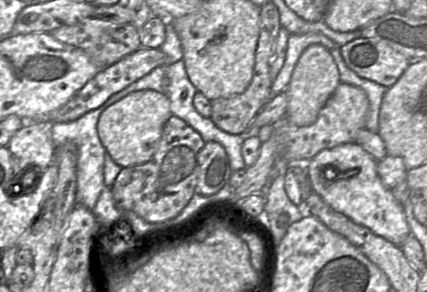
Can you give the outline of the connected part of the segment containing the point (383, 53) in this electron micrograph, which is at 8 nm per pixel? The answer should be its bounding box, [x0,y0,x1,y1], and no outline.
[340,38,410,88]

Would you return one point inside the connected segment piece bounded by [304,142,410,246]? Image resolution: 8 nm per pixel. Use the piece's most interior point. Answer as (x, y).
(345, 177)

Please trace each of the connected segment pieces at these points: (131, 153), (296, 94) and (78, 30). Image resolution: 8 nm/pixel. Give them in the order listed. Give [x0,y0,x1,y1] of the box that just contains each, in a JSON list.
[[97,90,171,168],[286,44,340,126],[50,17,141,69]]

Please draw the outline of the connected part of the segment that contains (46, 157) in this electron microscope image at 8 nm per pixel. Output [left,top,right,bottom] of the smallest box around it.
[7,122,55,181]

